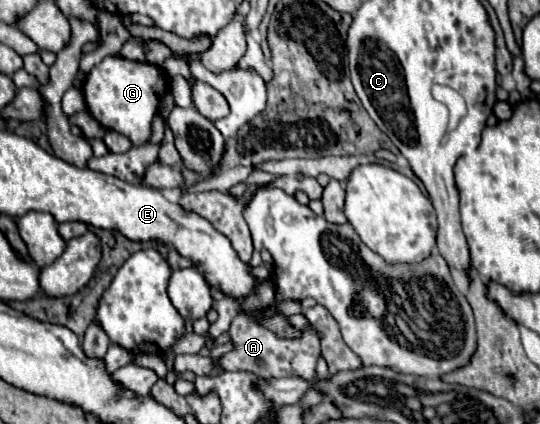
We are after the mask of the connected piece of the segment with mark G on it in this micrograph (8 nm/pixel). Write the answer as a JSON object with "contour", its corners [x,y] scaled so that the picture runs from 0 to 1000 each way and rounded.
{"contour":[[[196,132],[185,151],[178,151],[159,175],[156,198],[152,198],[152,217],[156,217],[156,236],[159,236],[159,250],[163,250],[163,264],[189,292],[189,302],[211,307],[211,311],[241,325],[241,335],[248,344],[278,340],[281,283],[296,264],[296,241],[311,222],[311,212],[315,212],[315,179],[311,179],[311,170],[304,160],[296,160],[289,151],[278,151],[278,146],[233,142],[226,132]]]}

